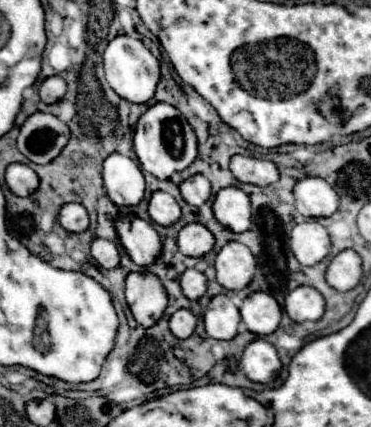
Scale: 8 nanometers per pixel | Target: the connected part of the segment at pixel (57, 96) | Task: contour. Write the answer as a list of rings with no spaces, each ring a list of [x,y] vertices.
[[[53,75],[53,77],[45,79],[41,89],[39,89],[39,95],[41,95],[43,103],[57,103],[57,101],[63,99],[65,93],[67,93],[67,83],[59,75]]]

